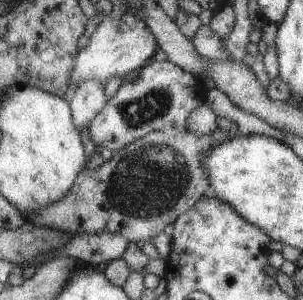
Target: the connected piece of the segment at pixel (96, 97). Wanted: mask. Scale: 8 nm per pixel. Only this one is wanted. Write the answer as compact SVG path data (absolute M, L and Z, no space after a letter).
M85 80L73 90L73 98L69 102L71 120L79 128L79 132L87 130L93 116L104 106L104 86L95 80Z

